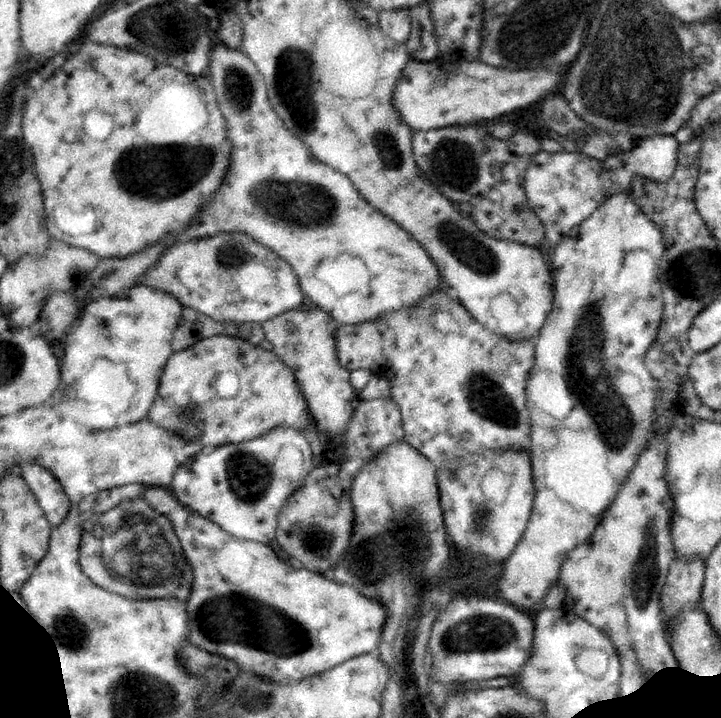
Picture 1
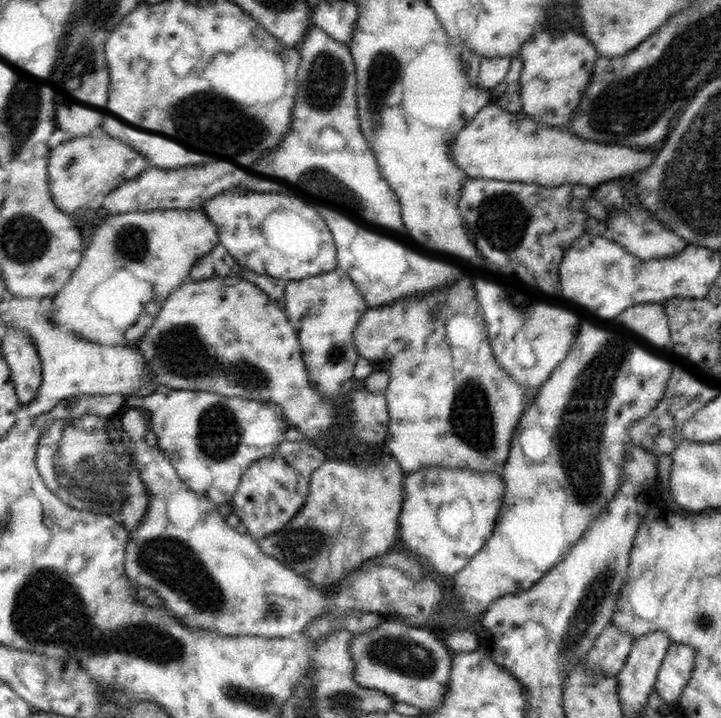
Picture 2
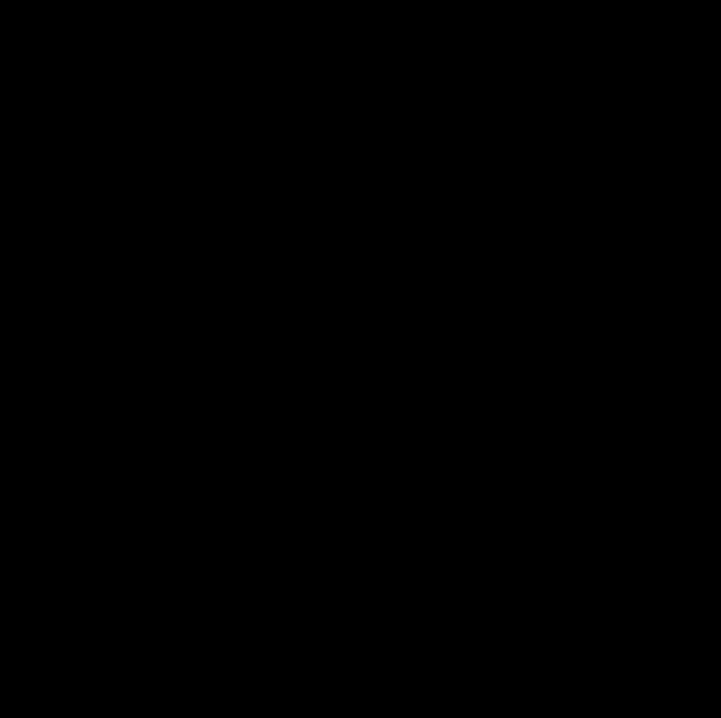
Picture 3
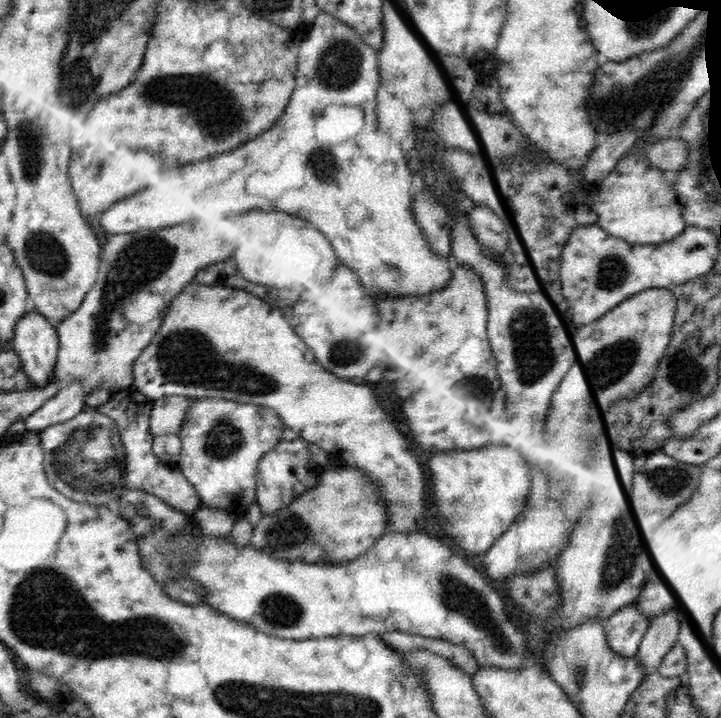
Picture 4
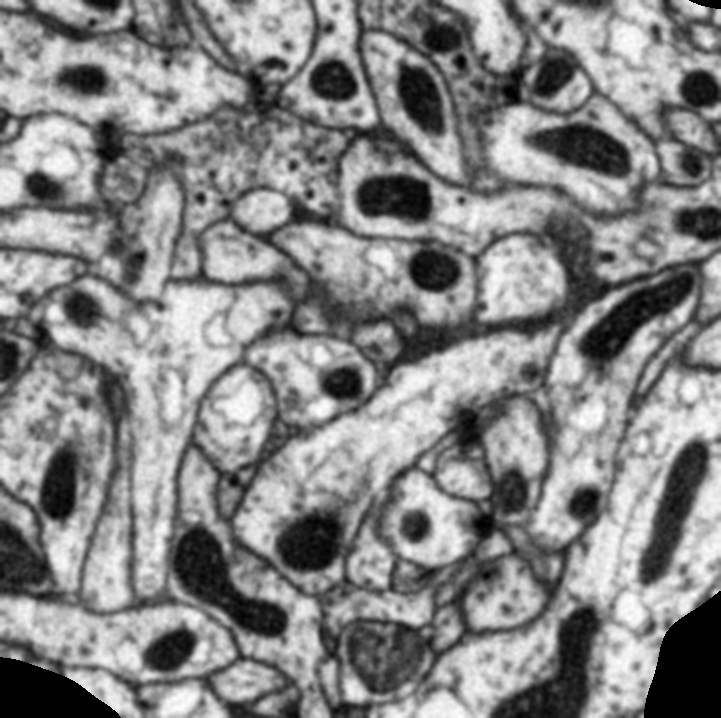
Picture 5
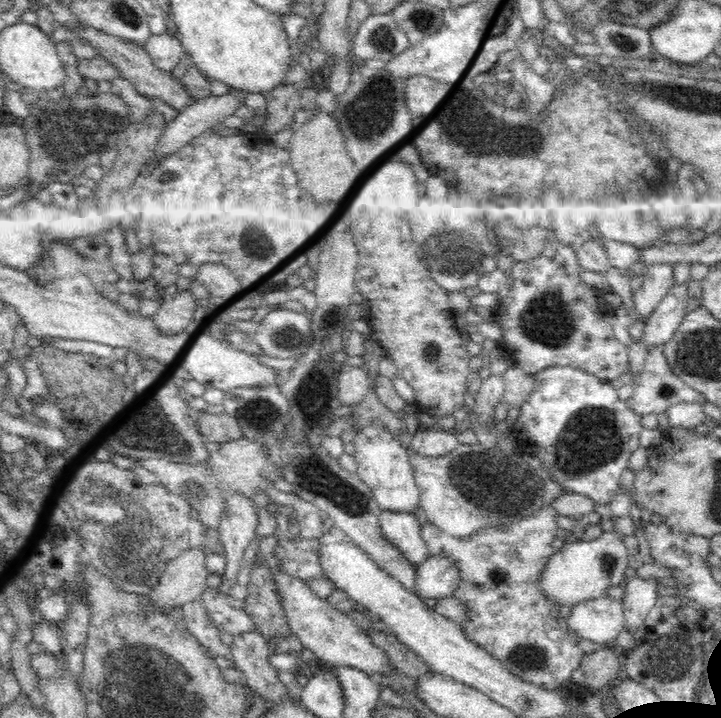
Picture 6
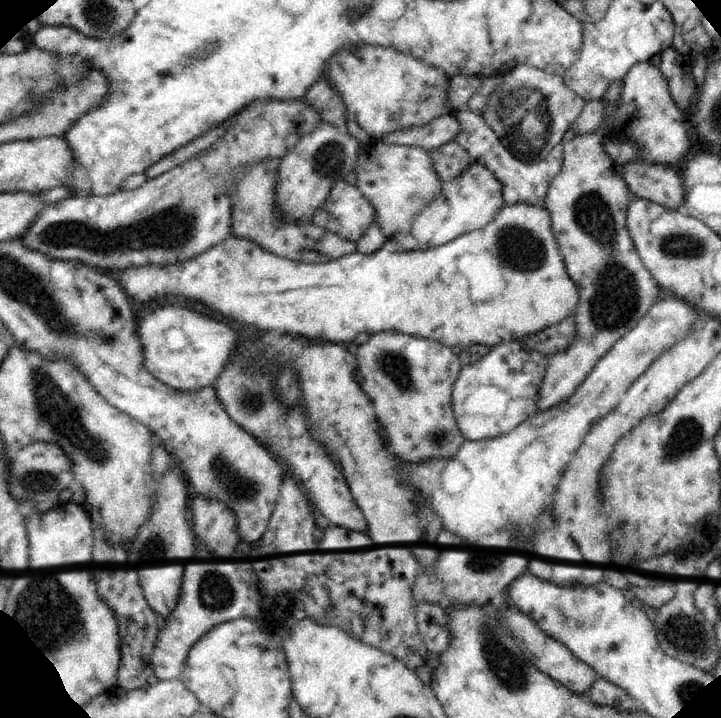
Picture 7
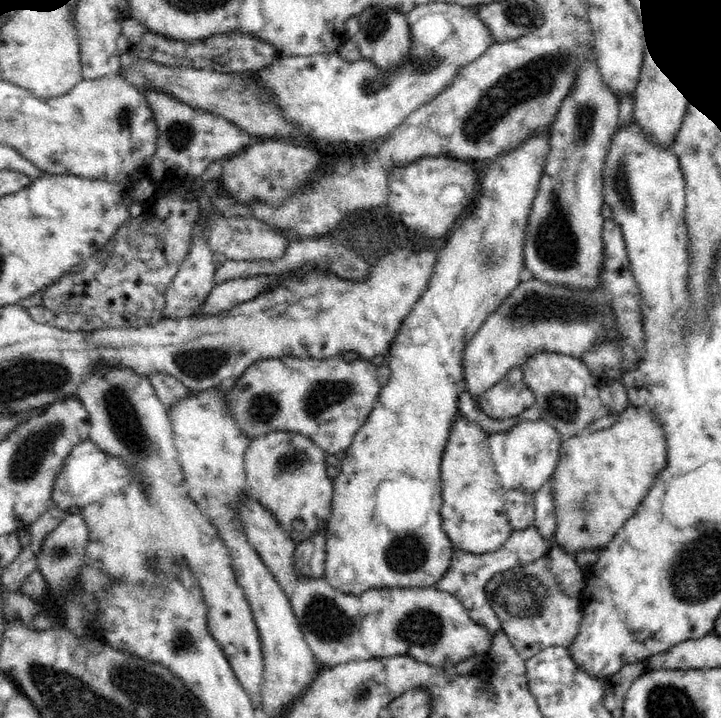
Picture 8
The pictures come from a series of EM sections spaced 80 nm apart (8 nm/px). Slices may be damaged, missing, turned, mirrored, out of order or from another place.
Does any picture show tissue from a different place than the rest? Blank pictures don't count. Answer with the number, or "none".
6

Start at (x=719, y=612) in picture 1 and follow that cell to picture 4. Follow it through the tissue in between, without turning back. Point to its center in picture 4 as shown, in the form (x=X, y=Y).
(x=663, y=634)

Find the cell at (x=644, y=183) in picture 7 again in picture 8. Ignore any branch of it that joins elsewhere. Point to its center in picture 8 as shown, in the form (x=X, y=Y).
(x=412, y=708)

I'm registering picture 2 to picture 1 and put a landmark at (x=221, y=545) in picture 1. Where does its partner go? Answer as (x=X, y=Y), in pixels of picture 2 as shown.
(x=173, y=487)

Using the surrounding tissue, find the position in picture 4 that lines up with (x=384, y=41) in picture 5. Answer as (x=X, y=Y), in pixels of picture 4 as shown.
(x=667, y=308)

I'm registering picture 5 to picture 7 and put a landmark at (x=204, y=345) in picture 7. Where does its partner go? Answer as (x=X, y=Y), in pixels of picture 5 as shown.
(x=499, y=282)

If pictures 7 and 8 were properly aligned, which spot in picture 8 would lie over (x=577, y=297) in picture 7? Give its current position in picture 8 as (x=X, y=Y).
(x=347, y=586)

